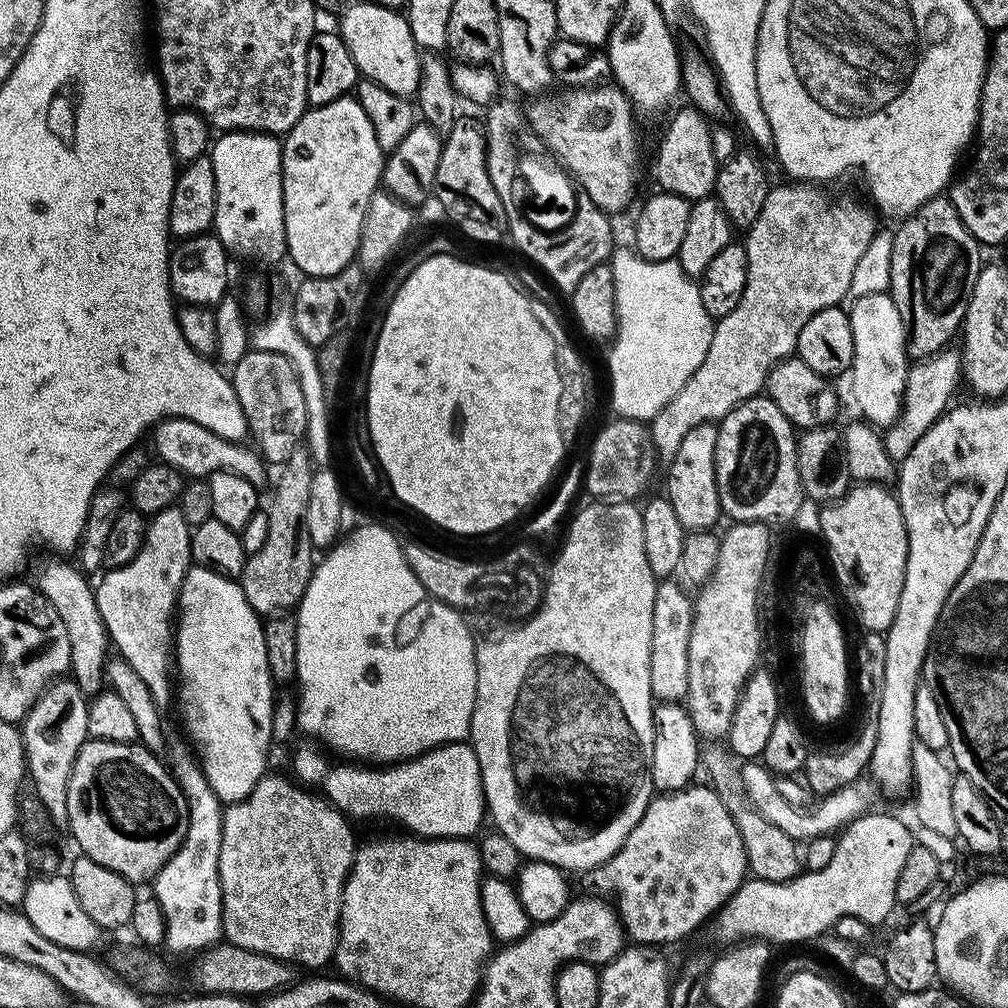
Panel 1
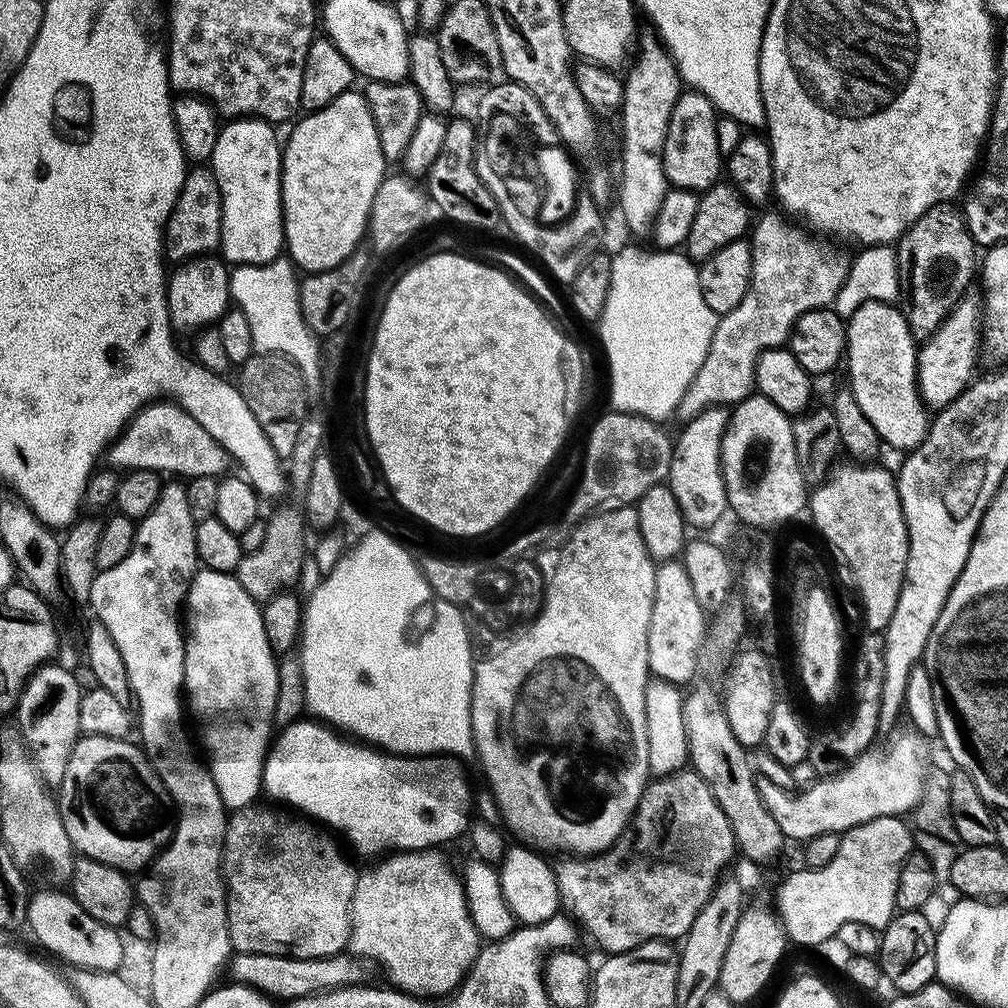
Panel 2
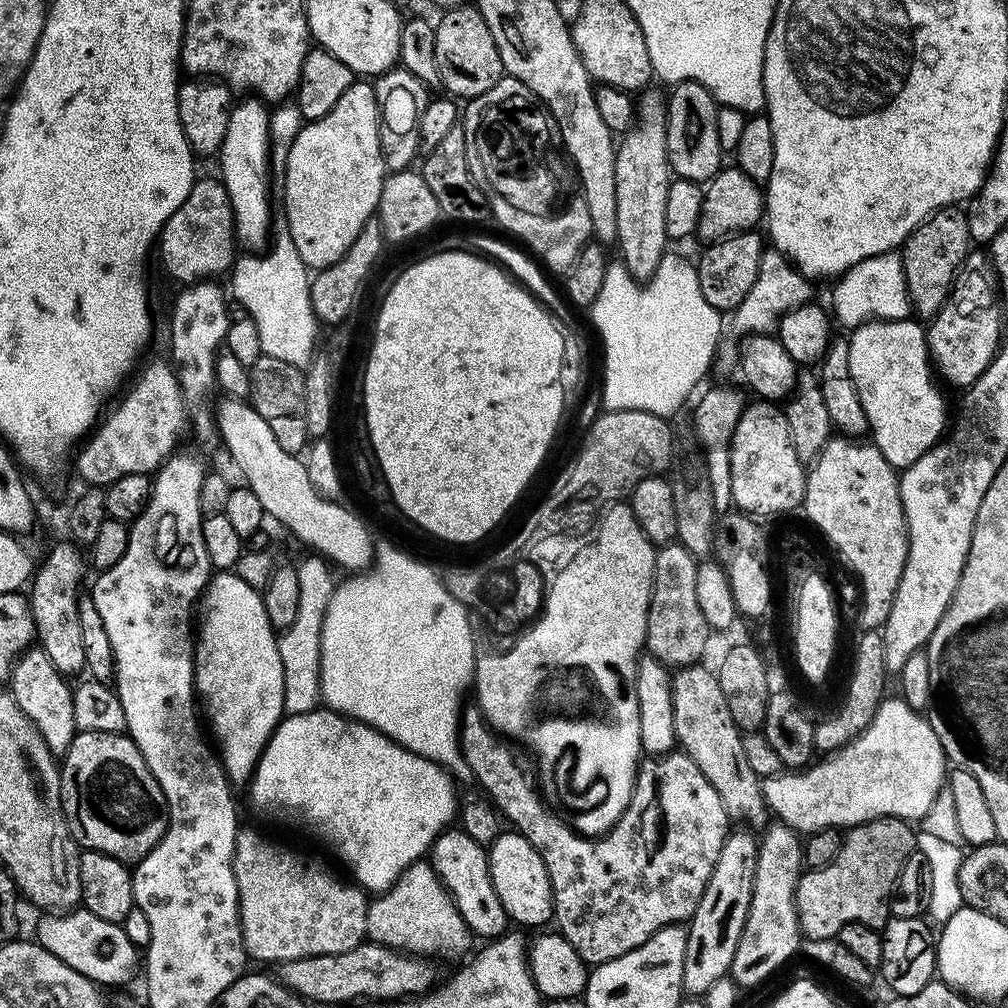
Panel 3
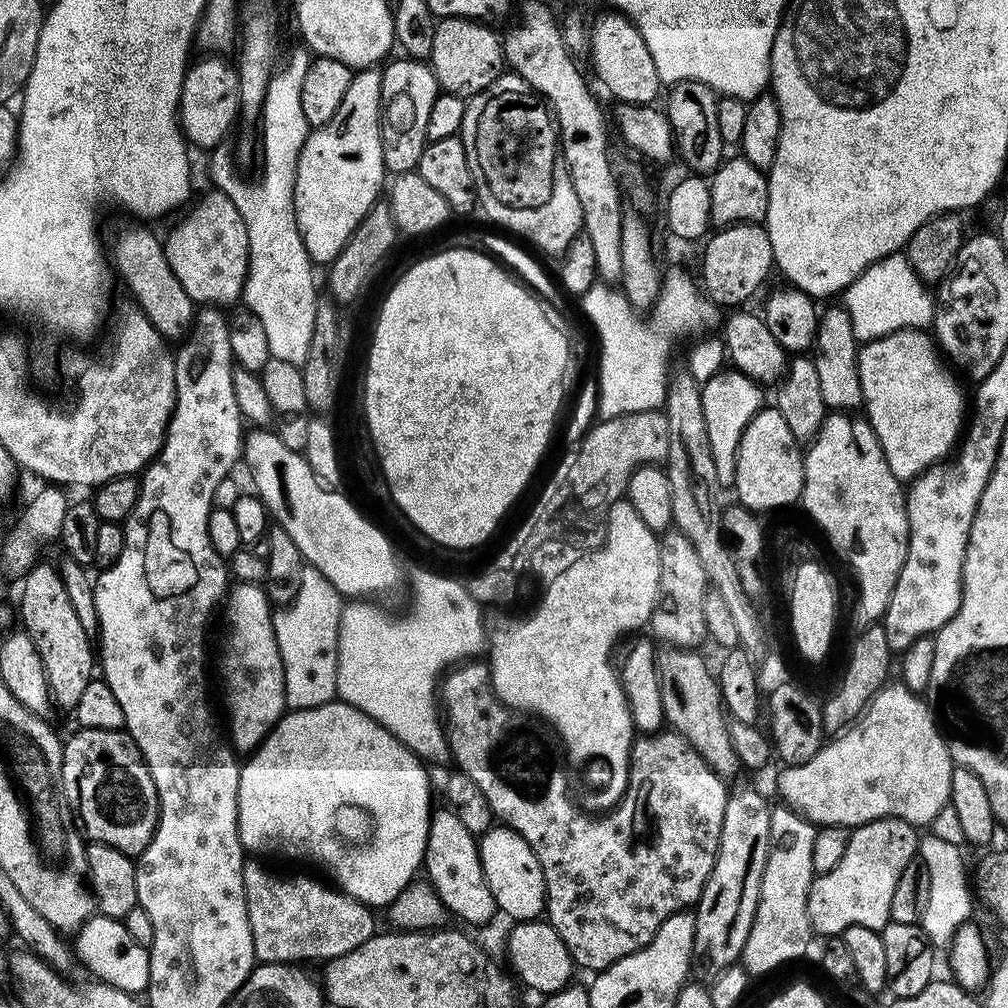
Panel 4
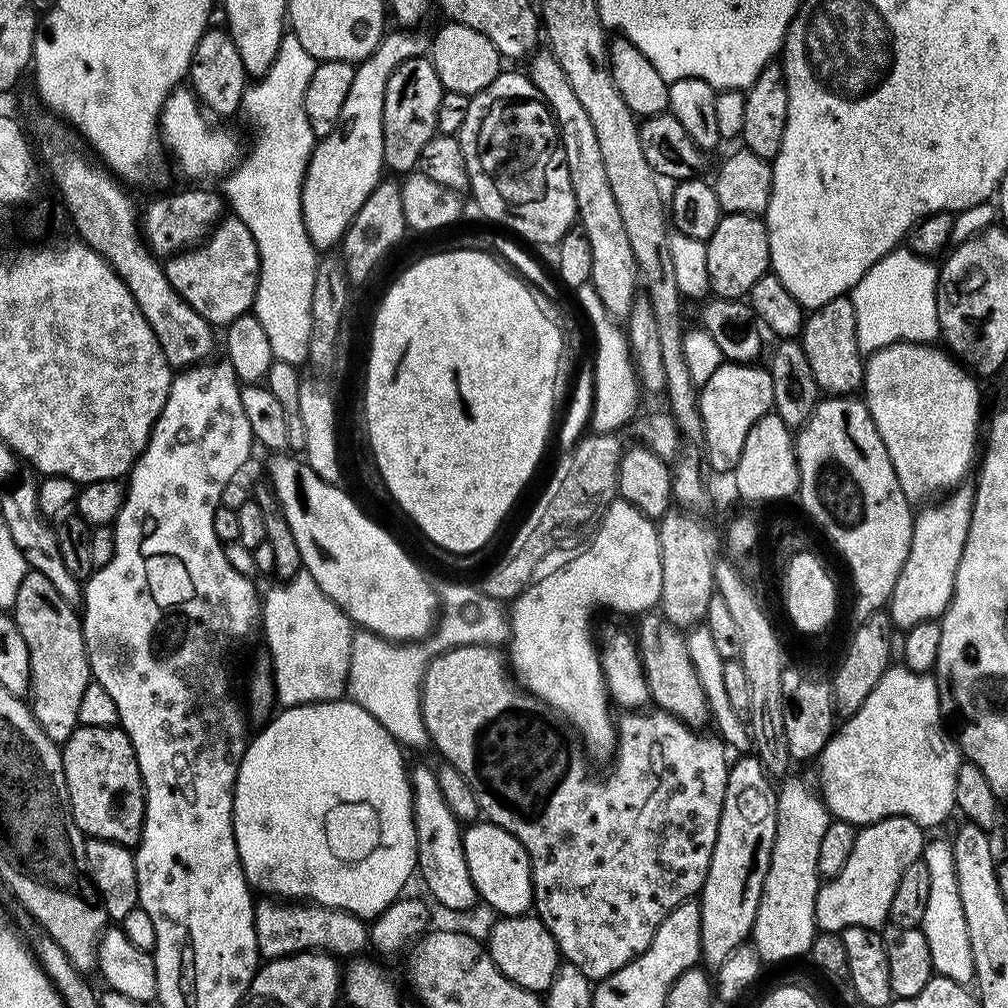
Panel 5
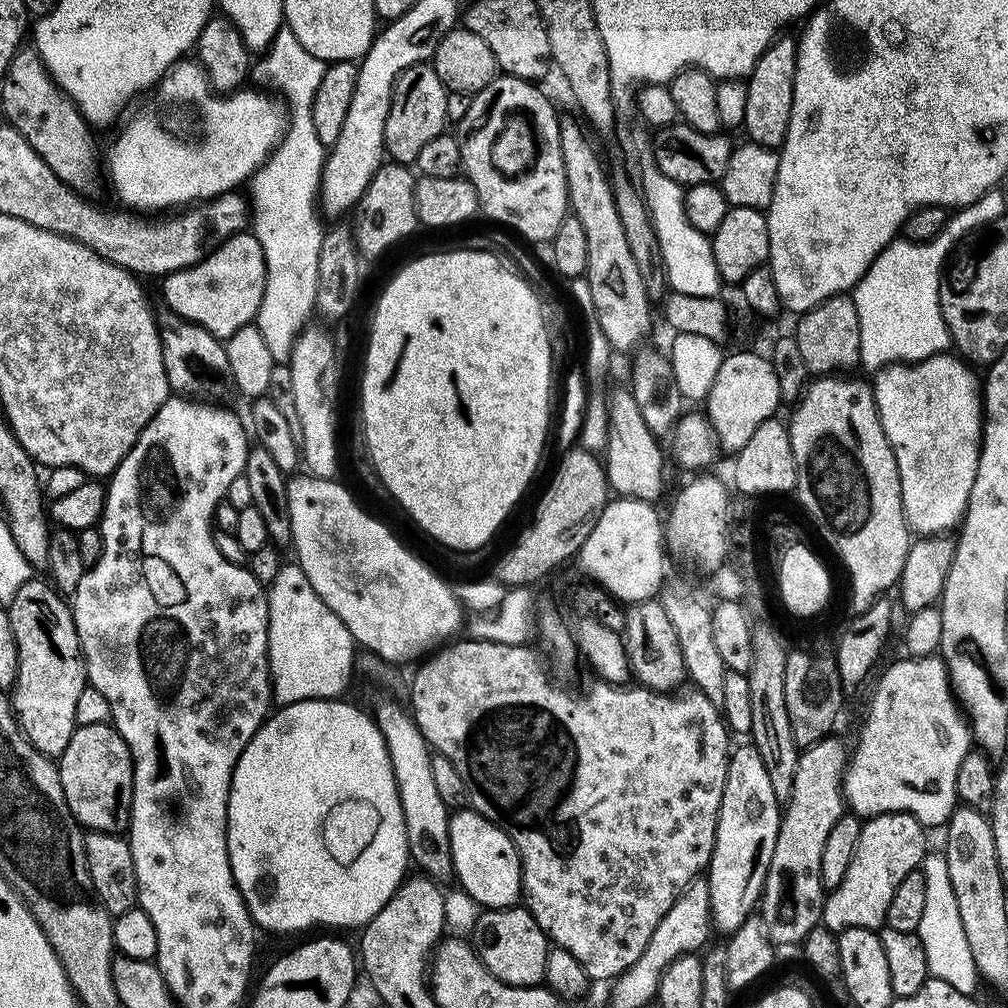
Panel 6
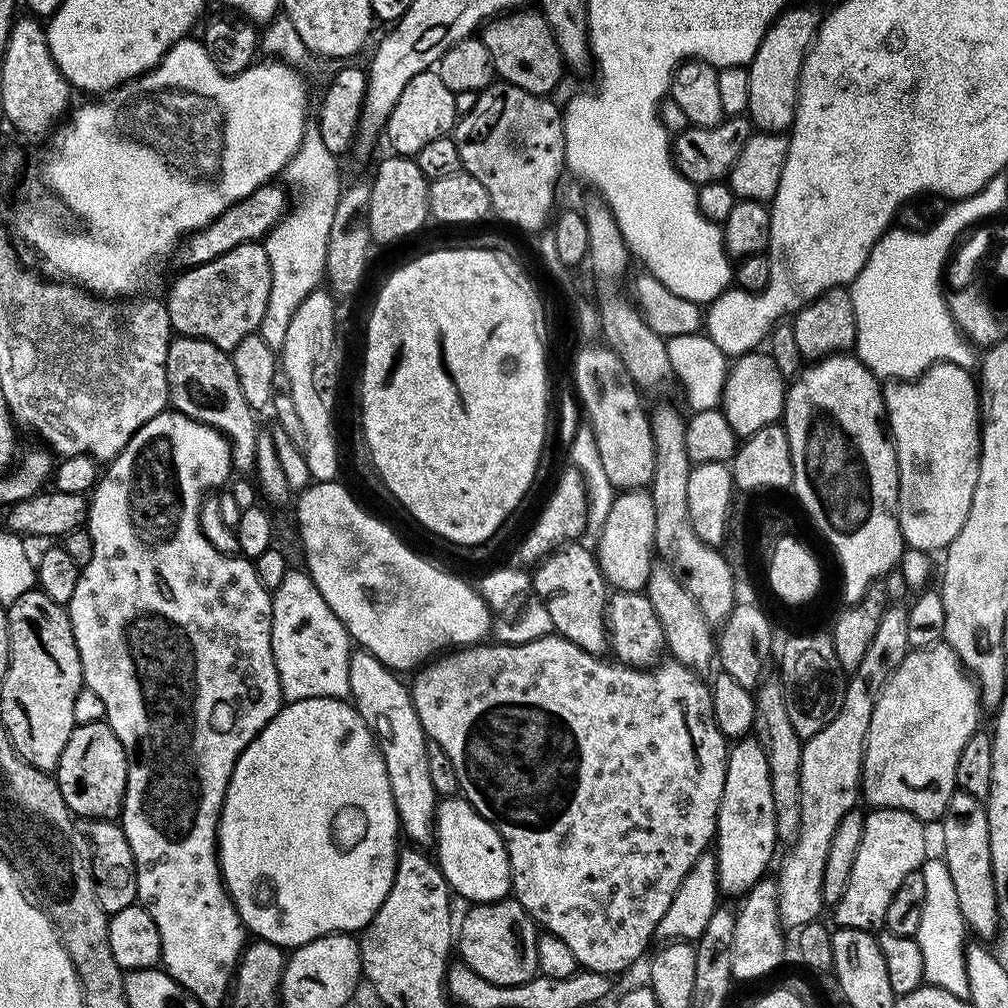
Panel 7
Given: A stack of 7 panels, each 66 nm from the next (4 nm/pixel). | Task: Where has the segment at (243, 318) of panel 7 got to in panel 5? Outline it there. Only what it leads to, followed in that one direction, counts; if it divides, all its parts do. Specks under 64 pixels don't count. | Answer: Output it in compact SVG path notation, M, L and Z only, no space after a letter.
M235 214L225 215L203 244L197 244L195 248L189 248L171 257L164 264L164 269L166 278L170 278L174 290L178 290L184 301L194 310L198 310L198 314L202 314L202 318L206 318L213 326L219 324L227 326L230 322L234 322L234 318L247 316L252 312L260 277L260 255L246 222L242 222Z

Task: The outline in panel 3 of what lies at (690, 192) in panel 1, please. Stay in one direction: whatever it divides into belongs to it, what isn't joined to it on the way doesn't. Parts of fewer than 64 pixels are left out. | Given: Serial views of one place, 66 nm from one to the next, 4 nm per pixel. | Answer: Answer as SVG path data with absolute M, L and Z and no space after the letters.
M683 80L680 84L671 85L667 93L668 121L666 122L666 146L668 147L668 165L673 173L681 180L693 180L707 182L720 171L722 167L722 153L718 142L718 114L716 109L718 101L706 86L702 86L693 80Z

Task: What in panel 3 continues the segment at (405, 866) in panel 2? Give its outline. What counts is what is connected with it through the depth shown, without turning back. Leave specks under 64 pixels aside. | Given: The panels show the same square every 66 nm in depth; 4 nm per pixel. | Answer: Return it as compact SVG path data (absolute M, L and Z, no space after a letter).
M417 862L396 879L388 892L379 893L369 903L367 939L421 958L445 956L452 960L467 950L474 937L431 863Z

